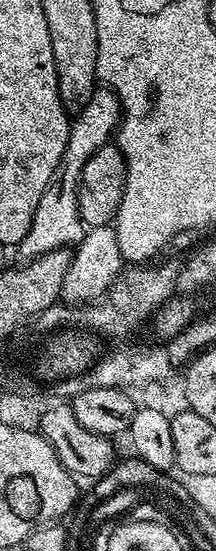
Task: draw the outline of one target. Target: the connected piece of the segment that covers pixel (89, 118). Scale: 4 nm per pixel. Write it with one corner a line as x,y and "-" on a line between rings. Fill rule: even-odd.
100,87
97,88
90,103
87,103
80,113
71,118
66,151
62,155
46,191
42,191
42,199
34,211
30,231
26,231
26,235
20,240
18,246
18,252
21,253
24,261
32,261
50,251
76,247
83,239
86,226
78,211
80,172
86,159
90,159
90,155
94,155
94,151
98,151
98,147
109,144
113,140
121,116
120,101
116,98
115,93
107,87

